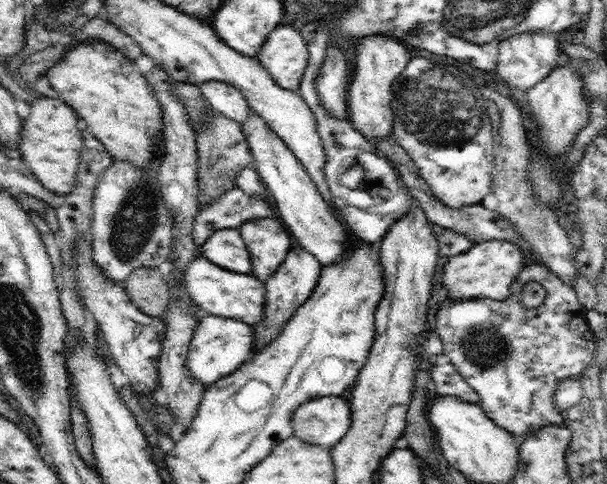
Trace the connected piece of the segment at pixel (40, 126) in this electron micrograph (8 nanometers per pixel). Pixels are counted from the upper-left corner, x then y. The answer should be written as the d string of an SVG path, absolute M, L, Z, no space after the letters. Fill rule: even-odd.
M37 99L30 107L31 113L27 121L23 121L19 149L21 158L28 163L31 172L45 188L60 195L71 193L77 183L79 157L86 134L82 125L79 125L81 119L75 115L75 110L57 99Z

